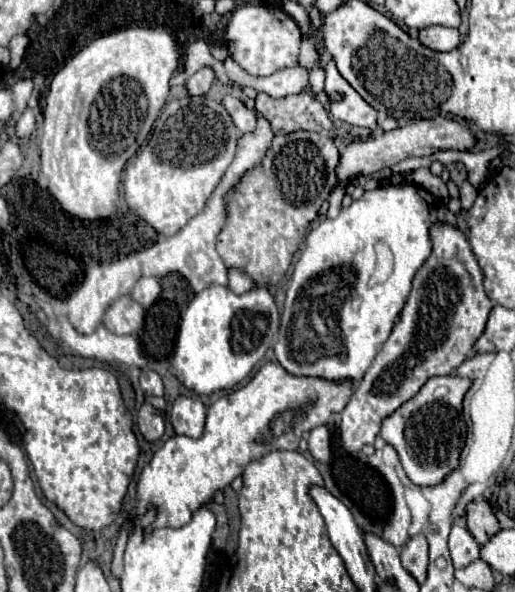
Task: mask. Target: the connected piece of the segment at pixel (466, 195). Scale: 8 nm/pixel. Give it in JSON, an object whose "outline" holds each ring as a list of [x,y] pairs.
{"outline":[[[468,179],[460,183],[460,201],[462,201],[462,209],[468,211],[468,209],[472,207],[472,203],[474,203],[476,195],[478,195],[478,189],[474,189]]]}

